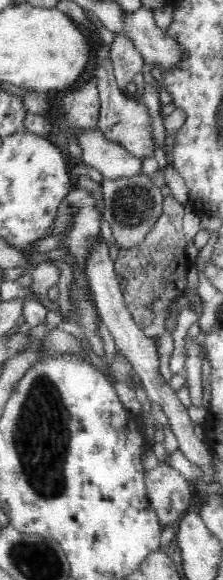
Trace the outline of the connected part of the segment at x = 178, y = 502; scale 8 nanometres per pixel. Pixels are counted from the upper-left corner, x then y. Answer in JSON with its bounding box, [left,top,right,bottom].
[144,462,194,530]

